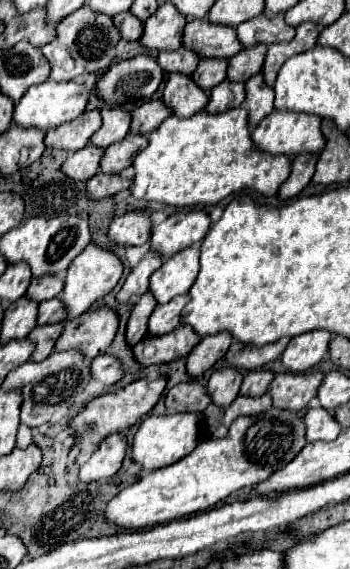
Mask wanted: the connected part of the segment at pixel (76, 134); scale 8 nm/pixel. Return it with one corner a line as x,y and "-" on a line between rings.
84,112
76,120
62,124
46,132
46,148
60,148
66,152
76,152
88,144
88,138
100,128
100,112

